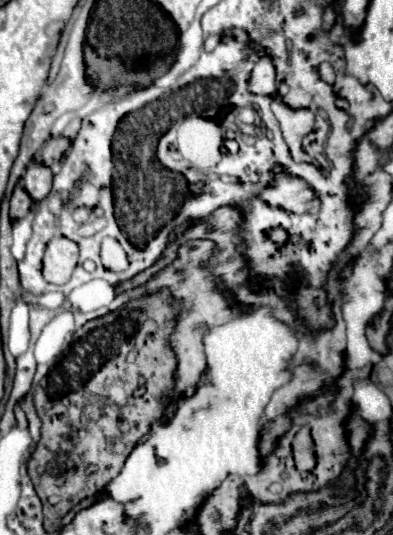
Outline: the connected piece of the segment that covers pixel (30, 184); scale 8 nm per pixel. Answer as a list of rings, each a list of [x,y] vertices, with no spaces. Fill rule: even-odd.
[[[32,162],[28,168],[26,168],[26,174],[22,176],[20,184],[24,184],[24,190],[32,196],[34,202],[40,202],[48,196],[50,188],[52,188],[52,172],[50,168],[42,166],[40,162]]]

